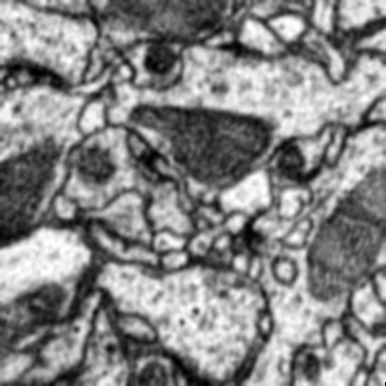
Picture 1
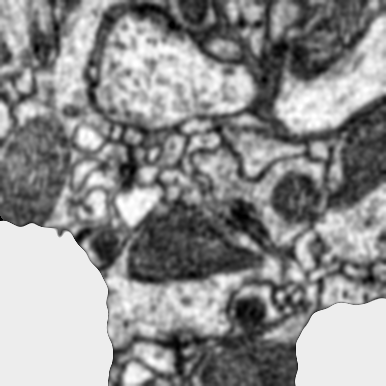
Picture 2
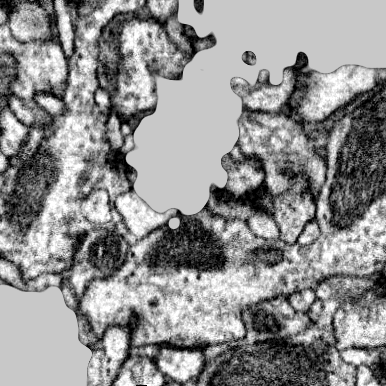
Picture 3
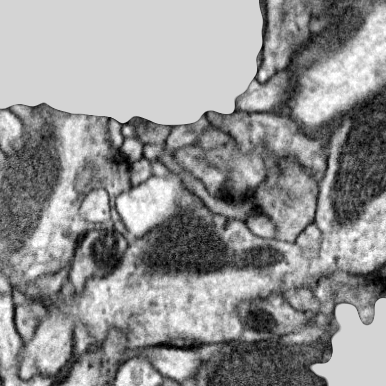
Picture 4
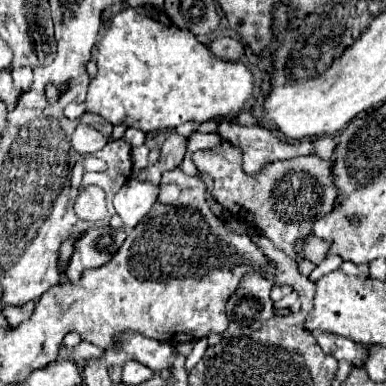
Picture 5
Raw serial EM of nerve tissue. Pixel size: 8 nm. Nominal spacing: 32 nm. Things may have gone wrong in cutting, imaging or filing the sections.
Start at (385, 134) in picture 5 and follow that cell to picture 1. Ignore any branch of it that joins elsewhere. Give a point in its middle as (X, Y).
(14, 155)

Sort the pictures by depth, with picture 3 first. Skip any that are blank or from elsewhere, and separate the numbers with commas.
3, 4, 1, 2, 5

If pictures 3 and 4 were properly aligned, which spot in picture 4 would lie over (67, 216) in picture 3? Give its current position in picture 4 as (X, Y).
(67, 216)

